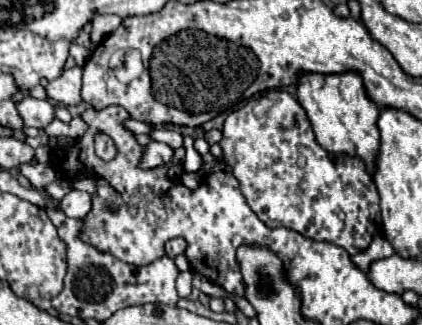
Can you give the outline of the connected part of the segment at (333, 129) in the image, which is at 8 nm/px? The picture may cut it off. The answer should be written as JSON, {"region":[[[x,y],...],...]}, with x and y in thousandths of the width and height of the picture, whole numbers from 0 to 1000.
{"region":[[[841,218],[818,225],[709,225],[704,243],[704,311],[727,342],[742,385],[751,440],[780,465],[780,477],[822,471],[846,477],[865,495],[870,526],[884,532],[884,477],[893,477],[893,354],[898,329],[874,305],[860,243]]]}

